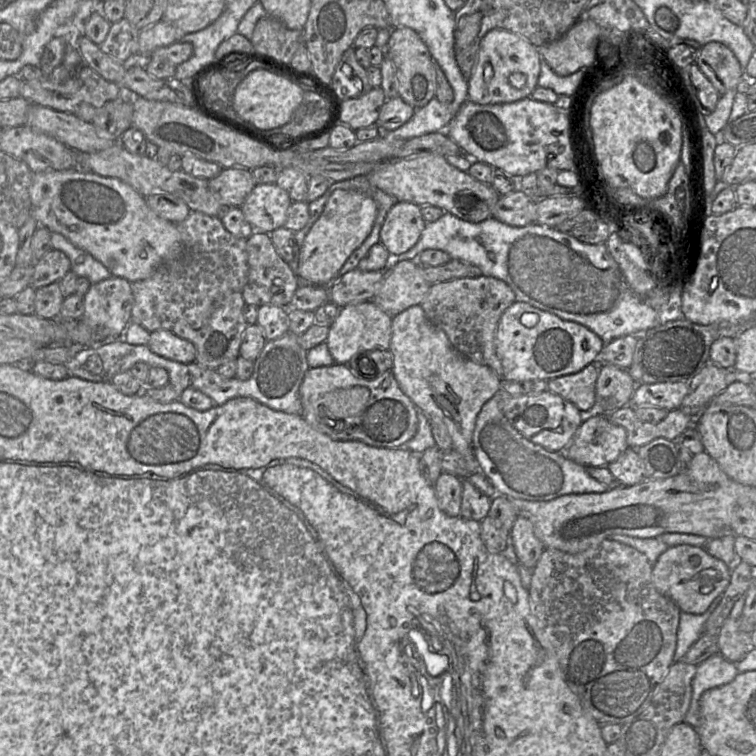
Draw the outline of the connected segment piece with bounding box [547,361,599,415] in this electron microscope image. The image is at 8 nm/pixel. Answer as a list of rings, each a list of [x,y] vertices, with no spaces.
[[[599,362],[590,363],[581,371],[547,381],[548,390],[573,403],[584,415],[597,411],[596,381]]]

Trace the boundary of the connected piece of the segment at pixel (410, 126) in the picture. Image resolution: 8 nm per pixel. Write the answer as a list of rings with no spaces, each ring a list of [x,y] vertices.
[[[433,97],[425,106],[416,108],[405,124],[390,132],[383,132],[385,139],[408,140],[427,133],[445,131],[452,121],[450,105]]]

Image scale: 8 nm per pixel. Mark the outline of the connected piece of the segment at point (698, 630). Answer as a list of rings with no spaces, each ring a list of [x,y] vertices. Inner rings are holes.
[[[722,594],[716,597],[703,614],[680,612],[680,621],[677,632],[677,644],[674,653],[674,662],[682,660],[689,648],[698,641],[704,633],[704,625],[722,599]]]

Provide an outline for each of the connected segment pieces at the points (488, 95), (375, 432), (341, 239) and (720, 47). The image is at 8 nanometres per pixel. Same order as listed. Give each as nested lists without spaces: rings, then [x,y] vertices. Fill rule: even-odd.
[[[492,29],[480,42],[477,62],[468,80],[468,100],[480,105],[494,105],[530,97],[537,87],[540,72],[538,47],[517,33]]]
[[[347,365],[309,368],[299,389],[302,417],[334,440],[355,440],[373,447],[404,447],[417,432],[418,409],[400,389],[391,370],[374,380],[356,376]]]
[[[335,190],[320,217],[304,238],[298,254],[296,275],[302,284],[329,286],[350,255],[371,233],[377,216],[377,203],[369,195],[353,190]]]
[[[720,42],[701,46],[695,63],[720,95],[742,86],[746,77],[734,53]]]

